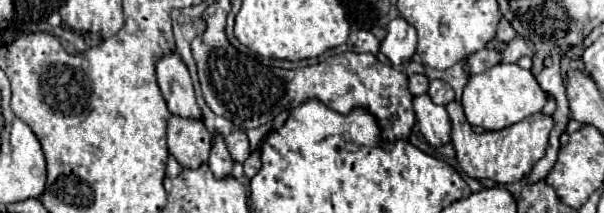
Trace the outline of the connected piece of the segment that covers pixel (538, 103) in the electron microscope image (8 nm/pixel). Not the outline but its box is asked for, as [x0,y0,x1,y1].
[461,64,547,130]

